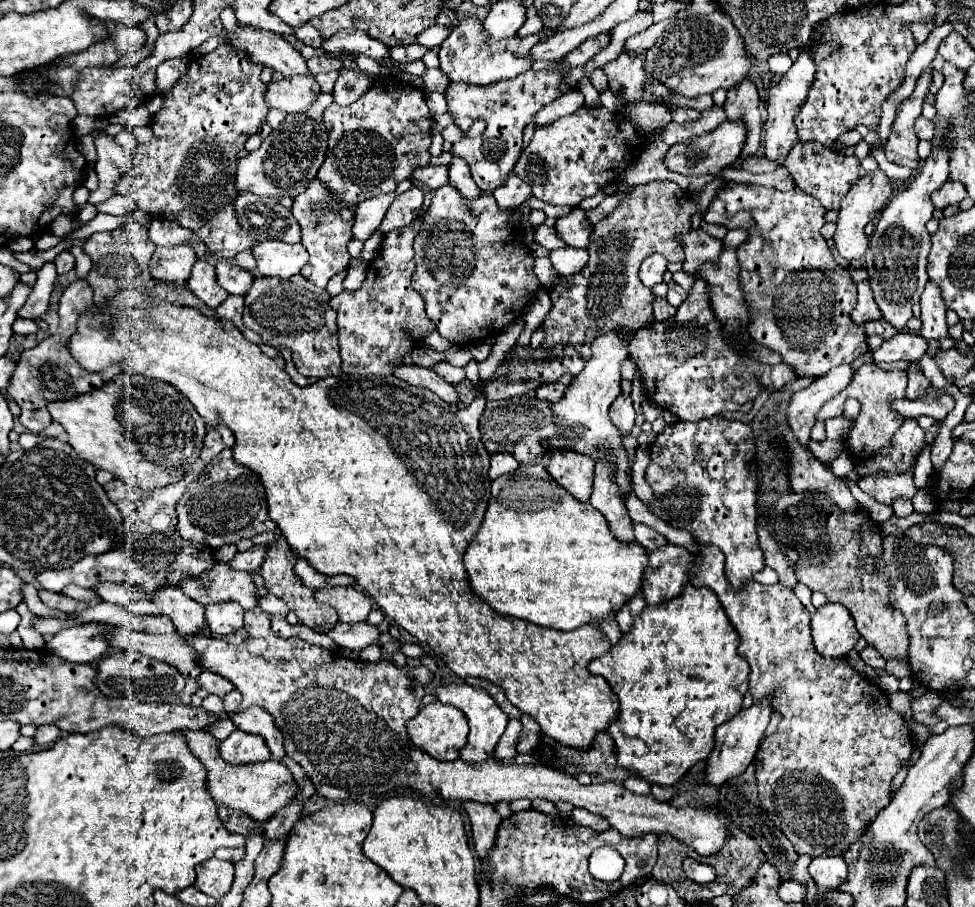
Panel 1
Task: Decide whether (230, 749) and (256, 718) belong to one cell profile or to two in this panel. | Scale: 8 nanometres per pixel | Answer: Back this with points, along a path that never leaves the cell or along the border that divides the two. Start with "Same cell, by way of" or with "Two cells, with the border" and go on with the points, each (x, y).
Two cells, with the border (236, 729), (241, 729), (249, 734), (259, 735), (262, 739), (265, 739), (268, 751), (271, 751), (272, 759)

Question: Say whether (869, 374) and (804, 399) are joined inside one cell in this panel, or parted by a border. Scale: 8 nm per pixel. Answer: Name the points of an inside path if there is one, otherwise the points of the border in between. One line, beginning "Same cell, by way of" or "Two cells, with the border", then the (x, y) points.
Two cells, with the border (818, 421), (818, 413), (821, 411), (821, 408), (832, 397), (838, 396), (849, 386), (853, 376), (855, 376), (855, 372)

